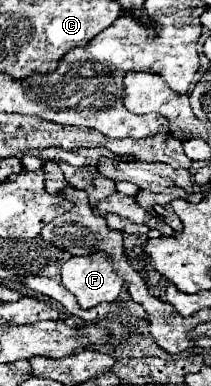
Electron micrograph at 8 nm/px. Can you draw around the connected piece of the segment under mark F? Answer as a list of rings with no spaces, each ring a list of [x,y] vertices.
[[[98,251],[68,259],[62,267],[62,285],[76,297],[82,309],[92,309],[116,301],[124,279],[112,267],[108,253]]]

